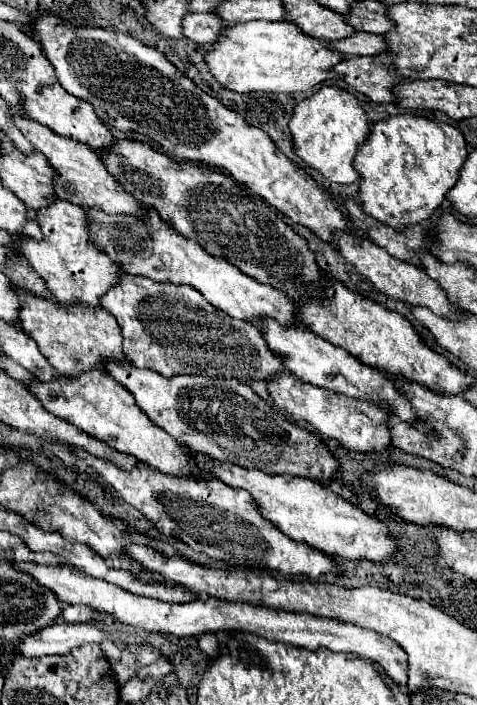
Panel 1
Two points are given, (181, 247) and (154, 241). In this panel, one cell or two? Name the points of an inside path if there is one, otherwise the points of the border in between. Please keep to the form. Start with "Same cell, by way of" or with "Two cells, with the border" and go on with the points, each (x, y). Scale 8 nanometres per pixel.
Same cell, by way of (168, 248)

